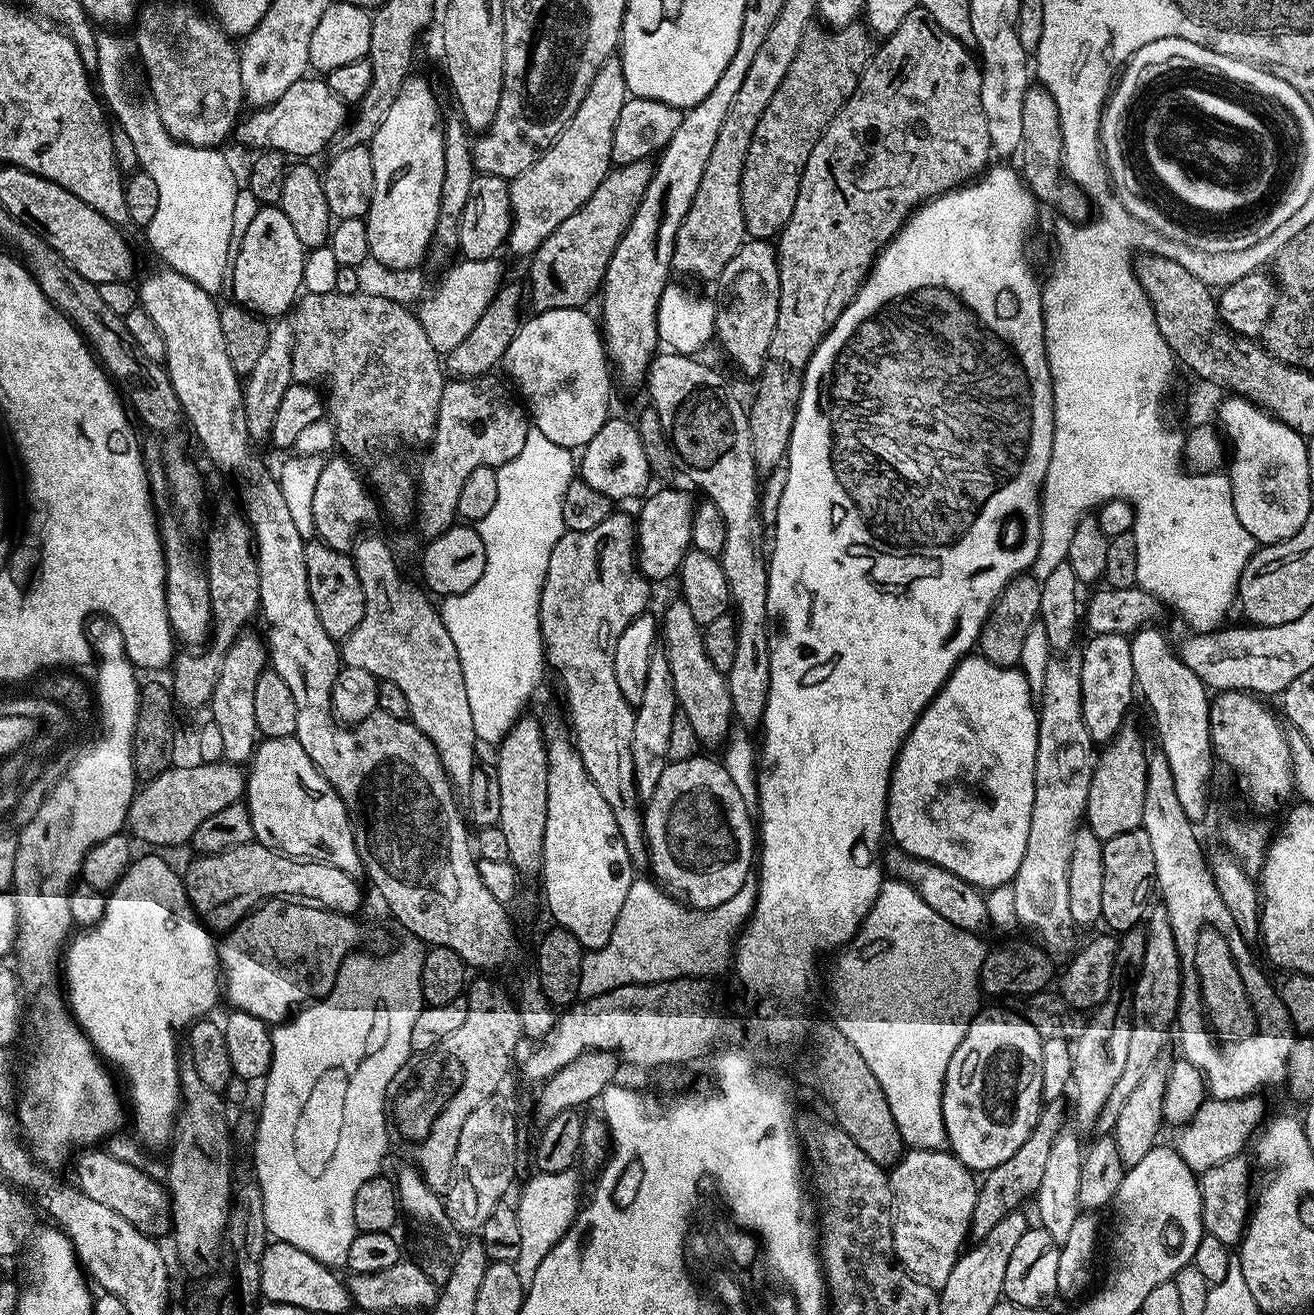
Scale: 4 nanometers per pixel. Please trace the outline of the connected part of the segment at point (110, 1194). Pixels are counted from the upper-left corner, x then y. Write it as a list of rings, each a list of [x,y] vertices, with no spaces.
[[[84,1150],[79,1153],[80,1156],[76,1160],[76,1180],[80,1191],[86,1194],[86,1198],[94,1198],[94,1202],[102,1202],[102,1206],[110,1206],[110,1210],[114,1210],[117,1214],[122,1214],[122,1218],[126,1218],[135,1228],[140,1231],[151,1233],[152,1228],[165,1227],[166,1213],[170,1208],[170,1197],[163,1187],[160,1188],[147,1175],[149,1174],[143,1168],[136,1168],[134,1165],[128,1165],[126,1162],[120,1162],[112,1157],[106,1150],[101,1152],[92,1152],[96,1150]]]

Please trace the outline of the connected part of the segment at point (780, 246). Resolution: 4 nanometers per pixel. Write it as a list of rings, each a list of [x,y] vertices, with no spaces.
[[[915,8],[902,18],[902,26],[894,30],[892,35],[883,41],[884,44],[875,49],[864,72],[860,76],[858,86],[854,94],[838,110],[838,114],[826,126],[826,130],[818,138],[814,150],[810,150],[810,158],[804,167],[804,173],[800,179],[798,198],[794,202],[794,214],[790,214],[790,222],[780,231],[775,241],[776,261],[778,262],[778,282],[780,283],[780,297],[778,298],[778,322],[772,331],[770,338],[770,350],[768,361],[760,371],[756,384],[756,397],[752,400],[752,408],[747,409],[748,425],[750,426],[750,446],[754,454],[756,471],[760,474],[773,472],[776,467],[785,463],[790,446],[790,434],[794,430],[794,418],[798,410],[800,392],[804,389],[804,371],[808,365],[808,359],[814,354],[814,350],[822,342],[822,338],[838,322],[842,310],[850,306],[850,302],[858,294],[858,290],[868,279],[868,273],[872,271],[872,265],[877,256],[884,251],[884,245],[892,241],[892,237],[899,232],[904,221],[920,207],[921,204],[940,196],[944,192],[950,192],[953,188],[969,183],[981,175],[989,167],[993,159],[992,143],[990,142],[990,130],[986,127],[986,110],[982,110],[982,74],[977,57],[970,53],[969,45],[963,44],[954,34],[946,34],[934,18],[924,8]]]

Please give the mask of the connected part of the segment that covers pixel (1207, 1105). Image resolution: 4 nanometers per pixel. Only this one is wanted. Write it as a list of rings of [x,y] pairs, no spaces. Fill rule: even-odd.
[[[1259,1095],[1246,1096],[1242,1100],[1214,1100],[1205,1099],[1200,1109],[1188,1119],[1188,1123],[1181,1124],[1175,1129],[1176,1144],[1174,1151],[1180,1156],[1182,1162],[1193,1172],[1199,1174],[1226,1162],[1230,1158],[1241,1155],[1245,1150],[1244,1143],[1251,1141],[1255,1137],[1258,1129],[1265,1123],[1264,1104],[1260,1101]]]

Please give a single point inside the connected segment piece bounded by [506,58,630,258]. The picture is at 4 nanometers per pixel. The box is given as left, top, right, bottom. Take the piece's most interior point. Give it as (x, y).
(565, 175)

